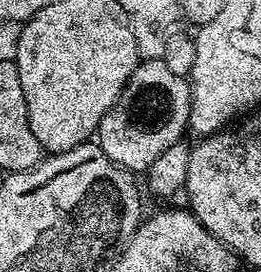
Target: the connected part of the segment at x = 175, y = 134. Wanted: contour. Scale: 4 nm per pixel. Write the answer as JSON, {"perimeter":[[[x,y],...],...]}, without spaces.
{"perimeter":[[[165,59],[142,60],[98,127],[96,143],[128,172],[145,173],[164,150],[183,139],[182,131],[185,133],[190,123],[189,79],[173,72],[166,63]]]}

